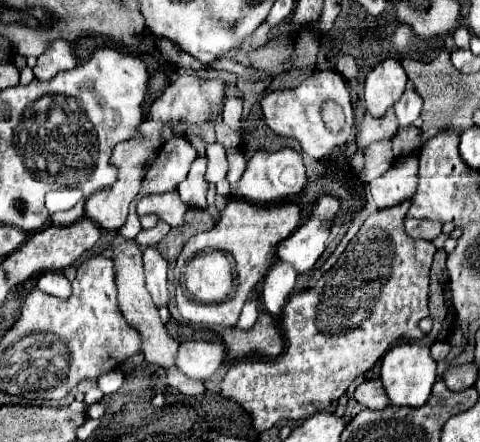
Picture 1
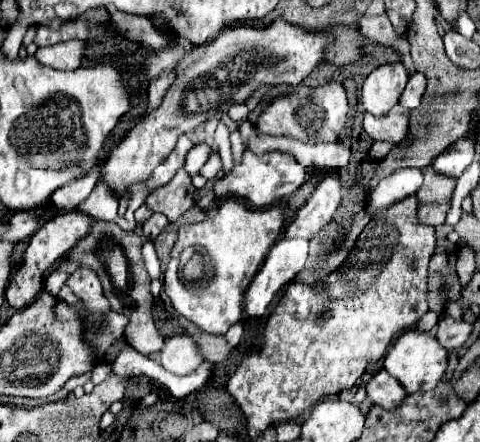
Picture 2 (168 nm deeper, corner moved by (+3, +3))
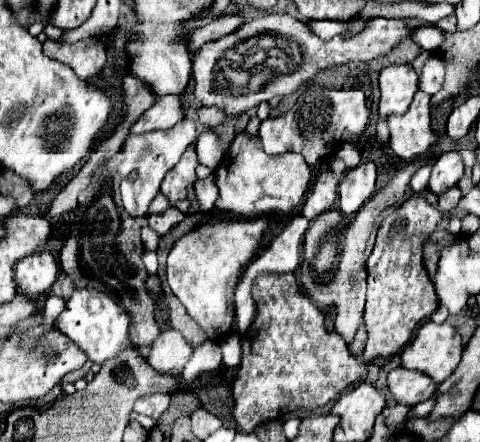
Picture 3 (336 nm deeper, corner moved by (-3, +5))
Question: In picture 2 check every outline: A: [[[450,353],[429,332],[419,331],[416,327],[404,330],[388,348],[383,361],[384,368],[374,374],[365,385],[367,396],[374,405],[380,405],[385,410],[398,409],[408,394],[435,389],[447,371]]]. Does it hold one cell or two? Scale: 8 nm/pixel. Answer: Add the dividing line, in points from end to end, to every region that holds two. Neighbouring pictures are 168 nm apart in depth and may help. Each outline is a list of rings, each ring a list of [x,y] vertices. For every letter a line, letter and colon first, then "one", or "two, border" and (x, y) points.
A: two, border (383, 368), (398, 380), (407, 394)

